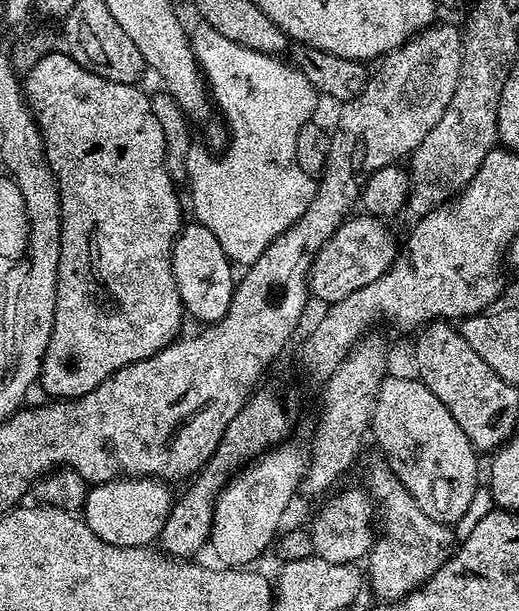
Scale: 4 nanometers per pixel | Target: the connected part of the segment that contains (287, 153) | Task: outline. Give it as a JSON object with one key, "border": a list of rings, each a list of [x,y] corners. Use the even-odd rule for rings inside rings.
{"border":[[[200,21],[197,24],[190,31],[192,52],[200,66],[200,74],[204,76],[211,102],[224,118],[228,148],[224,155],[216,156],[200,145],[193,145],[186,157],[186,186],[192,198],[192,211],[196,214],[193,215],[195,222],[206,225],[206,229],[218,237],[222,253],[226,253],[233,264],[247,265],[258,261],[266,245],[306,213],[306,205],[316,195],[317,180],[298,169],[294,137],[298,137],[298,129],[315,116],[312,114],[316,111],[318,96],[310,81],[306,81],[306,77],[302,77],[302,73],[289,62],[282,63],[275,54],[246,49],[246,45],[238,45],[238,41],[229,41],[208,23]]]}

